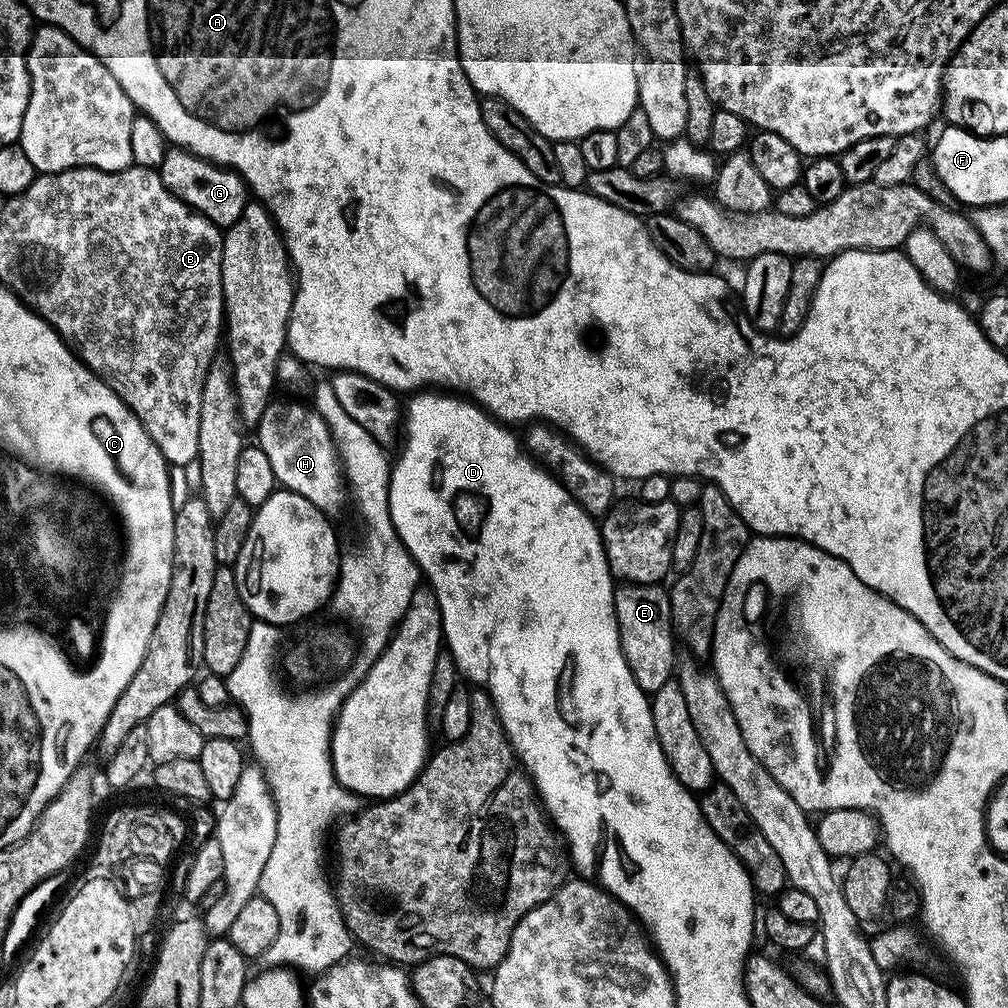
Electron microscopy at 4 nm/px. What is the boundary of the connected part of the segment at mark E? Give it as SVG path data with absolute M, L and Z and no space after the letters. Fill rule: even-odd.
M627 582L621 583L614 592L618 638L622 646L622 654L626 658L626 666L630 666L630 674L634 674L634 682L638 682L641 690L649 694L666 686L666 682L673 679L678 667L678 659L676 660L678 637L672 626L672 603L668 594L669 589L660 584L629 584Z

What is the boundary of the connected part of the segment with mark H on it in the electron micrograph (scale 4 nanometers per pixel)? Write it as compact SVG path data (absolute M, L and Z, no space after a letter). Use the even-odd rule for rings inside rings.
M282 399L269 402L262 418L254 425L255 443L266 450L266 458L270 458L281 489L302 494L302 498L314 502L326 514L333 514L343 506L344 500L346 504L346 481L336 443L315 407L308 405L307 408L304 404L291 404L291 399Z

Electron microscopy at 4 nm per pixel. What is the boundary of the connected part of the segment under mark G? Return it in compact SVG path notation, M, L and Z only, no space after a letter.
M169 146L158 171L170 194L187 204L192 211L202 213L221 230L226 230L234 222L238 222L242 210L250 203L250 189L233 168L224 168L213 160L203 160L201 156L195 156L184 148Z

